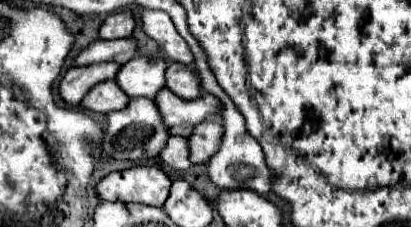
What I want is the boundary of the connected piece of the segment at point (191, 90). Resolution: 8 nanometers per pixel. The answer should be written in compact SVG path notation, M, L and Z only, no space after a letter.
M171 62L165 70L165 88L169 88L173 94L181 96L183 100L199 98L199 78L197 74L177 62Z

